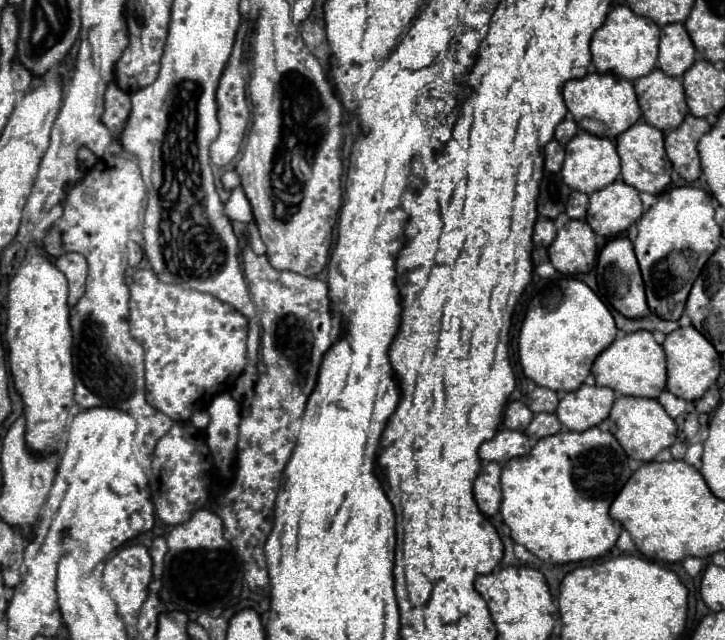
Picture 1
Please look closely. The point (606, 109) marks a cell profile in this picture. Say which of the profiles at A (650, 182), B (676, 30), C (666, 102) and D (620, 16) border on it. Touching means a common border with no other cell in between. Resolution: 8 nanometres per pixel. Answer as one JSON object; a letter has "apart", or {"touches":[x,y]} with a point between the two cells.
{"A":{"touches":[627,128]},"B":"apart","C":{"touches":[637,99]},"D":{"touches":[612,73]}}

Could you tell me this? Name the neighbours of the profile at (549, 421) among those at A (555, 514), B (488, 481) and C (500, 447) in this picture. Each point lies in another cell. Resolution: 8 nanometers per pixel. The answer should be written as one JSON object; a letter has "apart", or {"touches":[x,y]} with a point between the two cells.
{"A":{"touches":[548,435]},"B":"apart","C":{"touches":[528,437]}}

